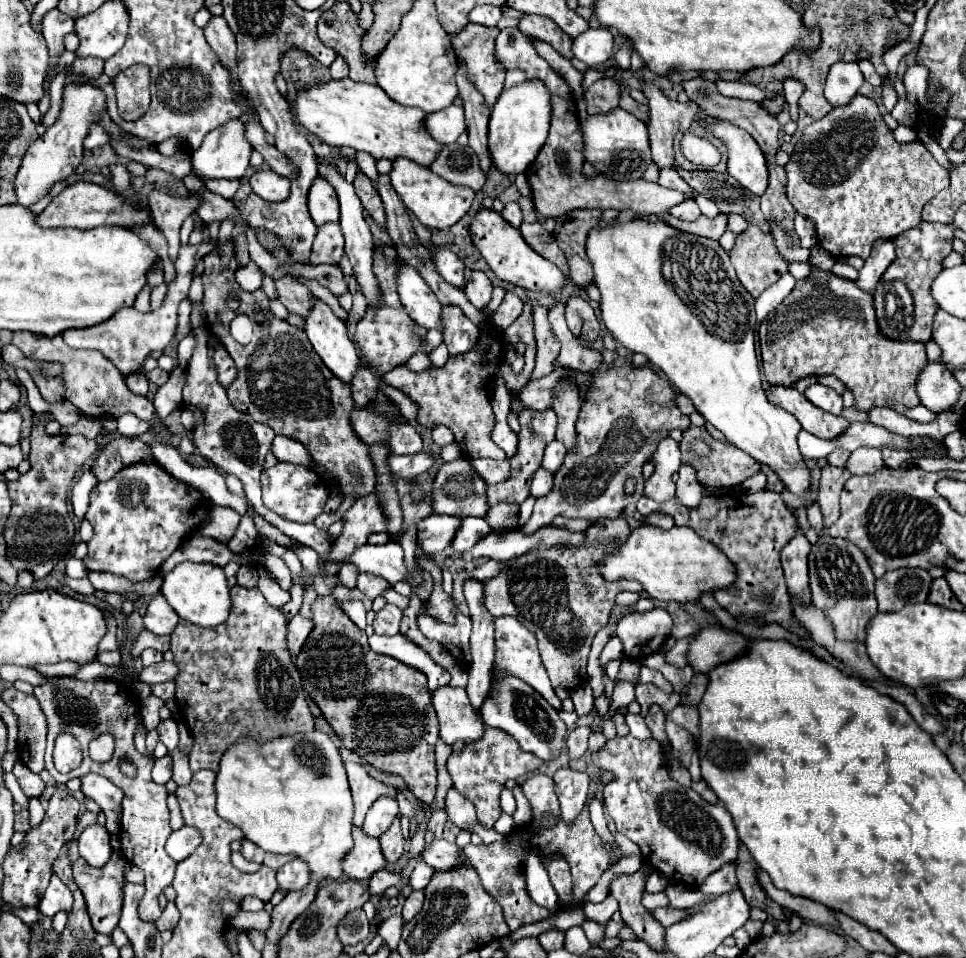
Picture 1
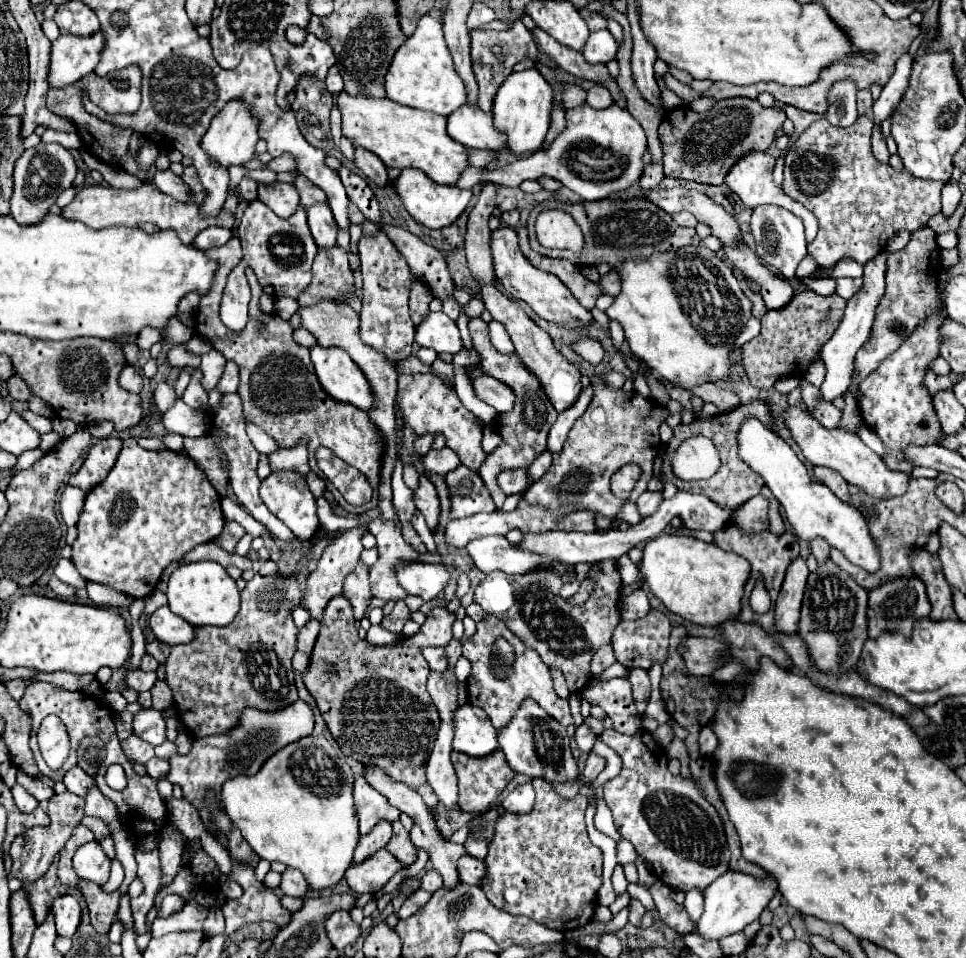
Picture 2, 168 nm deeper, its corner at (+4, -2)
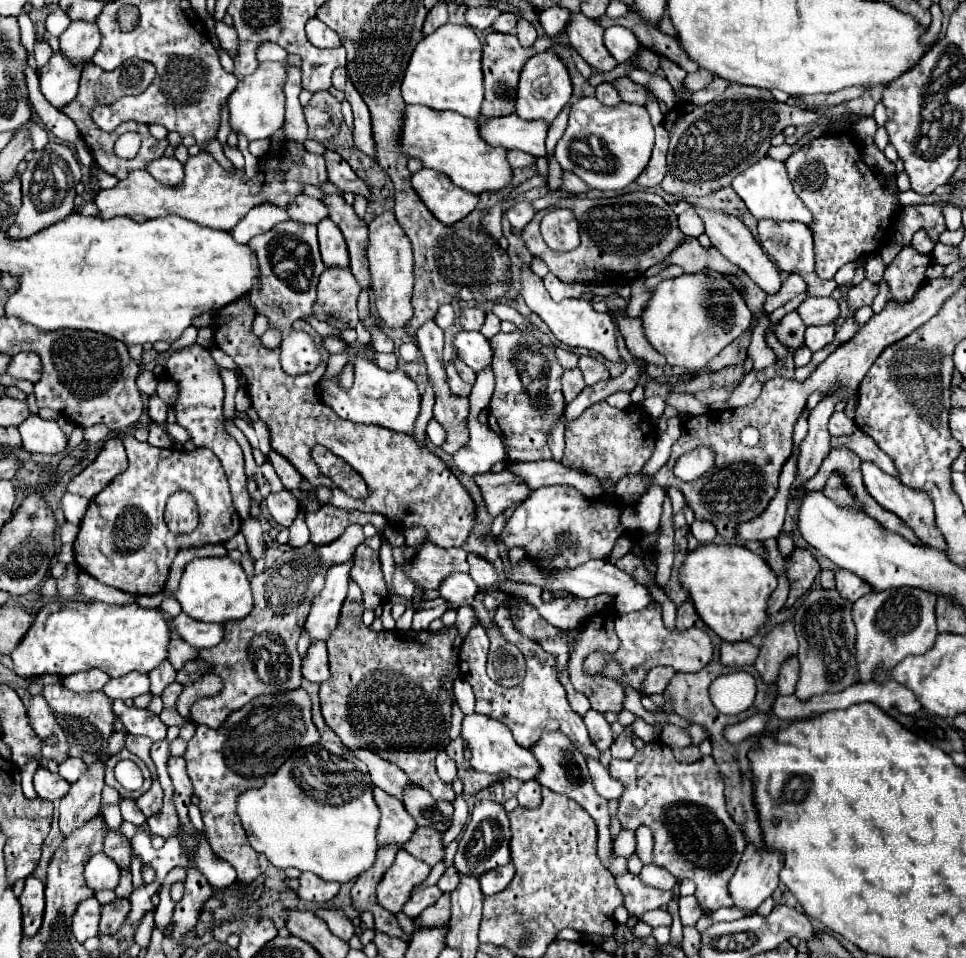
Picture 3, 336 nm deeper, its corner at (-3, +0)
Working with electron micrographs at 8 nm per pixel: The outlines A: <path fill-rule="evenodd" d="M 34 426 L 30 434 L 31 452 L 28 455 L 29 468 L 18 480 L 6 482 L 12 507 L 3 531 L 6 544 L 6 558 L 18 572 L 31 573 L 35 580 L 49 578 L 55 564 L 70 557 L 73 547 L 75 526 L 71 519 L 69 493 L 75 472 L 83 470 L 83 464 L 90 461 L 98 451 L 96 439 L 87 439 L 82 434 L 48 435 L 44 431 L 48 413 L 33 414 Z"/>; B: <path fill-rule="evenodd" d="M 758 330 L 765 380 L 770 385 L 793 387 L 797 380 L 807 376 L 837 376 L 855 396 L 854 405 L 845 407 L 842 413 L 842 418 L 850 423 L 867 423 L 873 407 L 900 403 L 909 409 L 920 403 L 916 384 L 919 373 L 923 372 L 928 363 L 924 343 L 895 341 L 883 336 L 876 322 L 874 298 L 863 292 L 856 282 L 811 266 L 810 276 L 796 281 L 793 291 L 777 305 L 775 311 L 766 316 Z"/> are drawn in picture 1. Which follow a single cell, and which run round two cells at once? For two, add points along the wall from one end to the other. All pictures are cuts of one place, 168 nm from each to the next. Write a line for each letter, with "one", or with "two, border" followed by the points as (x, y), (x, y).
A: one
B: one

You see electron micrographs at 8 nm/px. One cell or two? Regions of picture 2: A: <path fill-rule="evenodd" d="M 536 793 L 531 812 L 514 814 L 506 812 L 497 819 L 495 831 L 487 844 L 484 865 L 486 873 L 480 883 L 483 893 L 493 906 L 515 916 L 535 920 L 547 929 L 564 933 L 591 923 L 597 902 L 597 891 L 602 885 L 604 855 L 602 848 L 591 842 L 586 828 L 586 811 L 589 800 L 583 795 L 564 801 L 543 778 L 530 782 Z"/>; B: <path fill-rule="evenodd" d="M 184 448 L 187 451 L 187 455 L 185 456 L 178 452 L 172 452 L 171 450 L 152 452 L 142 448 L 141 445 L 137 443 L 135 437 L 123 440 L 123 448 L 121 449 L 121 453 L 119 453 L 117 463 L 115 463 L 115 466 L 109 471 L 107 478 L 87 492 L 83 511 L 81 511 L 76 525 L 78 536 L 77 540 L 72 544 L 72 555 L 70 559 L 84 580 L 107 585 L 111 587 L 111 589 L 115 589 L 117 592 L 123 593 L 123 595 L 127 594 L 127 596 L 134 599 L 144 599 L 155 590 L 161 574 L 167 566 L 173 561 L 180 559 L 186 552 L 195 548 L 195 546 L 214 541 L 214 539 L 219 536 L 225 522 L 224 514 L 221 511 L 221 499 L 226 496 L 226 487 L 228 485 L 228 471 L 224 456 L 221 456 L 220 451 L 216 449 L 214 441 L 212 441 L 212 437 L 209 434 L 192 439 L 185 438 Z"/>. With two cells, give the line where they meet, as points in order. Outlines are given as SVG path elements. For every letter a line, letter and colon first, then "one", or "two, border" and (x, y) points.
A: one
B: two, border (187, 455), (195, 462), (214, 489), (222, 496)

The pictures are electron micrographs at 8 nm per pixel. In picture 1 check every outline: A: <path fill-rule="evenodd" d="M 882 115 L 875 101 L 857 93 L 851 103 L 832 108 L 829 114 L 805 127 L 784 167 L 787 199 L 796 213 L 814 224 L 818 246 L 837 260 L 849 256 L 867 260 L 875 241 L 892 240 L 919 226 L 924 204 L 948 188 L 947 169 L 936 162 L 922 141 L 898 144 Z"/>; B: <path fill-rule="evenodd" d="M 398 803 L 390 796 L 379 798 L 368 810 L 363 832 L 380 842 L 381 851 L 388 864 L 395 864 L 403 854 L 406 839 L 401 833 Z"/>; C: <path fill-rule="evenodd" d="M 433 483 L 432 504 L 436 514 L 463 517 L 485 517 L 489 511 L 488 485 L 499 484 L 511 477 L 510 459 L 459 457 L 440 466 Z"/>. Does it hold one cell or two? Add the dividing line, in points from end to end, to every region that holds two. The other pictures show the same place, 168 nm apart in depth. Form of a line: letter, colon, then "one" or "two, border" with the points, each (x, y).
A: one
B: two, border (397, 817), (387, 828), (378, 839)
C: two, border (469, 459), (470, 465), (487, 485)

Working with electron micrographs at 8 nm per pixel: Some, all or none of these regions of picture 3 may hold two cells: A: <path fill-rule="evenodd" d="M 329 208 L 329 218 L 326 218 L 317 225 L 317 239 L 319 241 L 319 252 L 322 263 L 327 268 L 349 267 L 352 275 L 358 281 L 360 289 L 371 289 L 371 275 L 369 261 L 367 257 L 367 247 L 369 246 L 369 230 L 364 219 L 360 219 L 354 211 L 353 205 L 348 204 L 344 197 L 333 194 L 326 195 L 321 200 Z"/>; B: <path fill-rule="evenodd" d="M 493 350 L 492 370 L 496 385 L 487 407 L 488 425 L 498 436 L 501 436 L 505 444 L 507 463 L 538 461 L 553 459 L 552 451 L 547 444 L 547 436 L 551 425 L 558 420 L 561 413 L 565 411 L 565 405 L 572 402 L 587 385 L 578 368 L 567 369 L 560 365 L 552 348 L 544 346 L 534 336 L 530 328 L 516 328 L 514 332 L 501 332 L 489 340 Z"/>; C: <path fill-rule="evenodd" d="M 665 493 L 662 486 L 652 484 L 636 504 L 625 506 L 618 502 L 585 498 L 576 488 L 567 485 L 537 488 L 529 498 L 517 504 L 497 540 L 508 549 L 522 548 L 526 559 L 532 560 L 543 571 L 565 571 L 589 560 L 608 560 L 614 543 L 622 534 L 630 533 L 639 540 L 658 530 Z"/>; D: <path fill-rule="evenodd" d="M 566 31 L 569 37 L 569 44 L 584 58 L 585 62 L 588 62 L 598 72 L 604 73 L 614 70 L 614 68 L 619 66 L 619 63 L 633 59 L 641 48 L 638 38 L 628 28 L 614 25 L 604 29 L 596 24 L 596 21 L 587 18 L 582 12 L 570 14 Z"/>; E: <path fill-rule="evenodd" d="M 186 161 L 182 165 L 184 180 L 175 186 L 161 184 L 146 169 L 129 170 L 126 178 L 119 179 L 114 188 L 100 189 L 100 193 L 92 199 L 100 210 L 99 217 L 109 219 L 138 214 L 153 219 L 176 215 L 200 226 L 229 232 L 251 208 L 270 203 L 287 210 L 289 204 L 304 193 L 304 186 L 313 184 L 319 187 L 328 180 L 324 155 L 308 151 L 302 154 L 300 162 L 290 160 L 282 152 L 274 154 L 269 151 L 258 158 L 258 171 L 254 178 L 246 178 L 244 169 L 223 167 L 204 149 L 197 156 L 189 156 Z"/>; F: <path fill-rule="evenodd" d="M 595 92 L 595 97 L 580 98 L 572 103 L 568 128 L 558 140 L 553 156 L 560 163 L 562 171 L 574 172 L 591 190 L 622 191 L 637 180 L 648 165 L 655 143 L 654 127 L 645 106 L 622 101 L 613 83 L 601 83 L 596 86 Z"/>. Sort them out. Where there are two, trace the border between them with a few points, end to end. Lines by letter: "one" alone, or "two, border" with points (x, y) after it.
A: two, border (329, 216), (329, 219), (339, 229), (345, 240), (349, 266)
B: two, border (565, 370), (560, 378), (560, 387), (566, 403)
C: one
D: two, border (605, 29), (602, 34), (603, 44), (619, 62)
E: one
F: two, border (594, 97), (603, 105), (610, 106), (623, 101)

